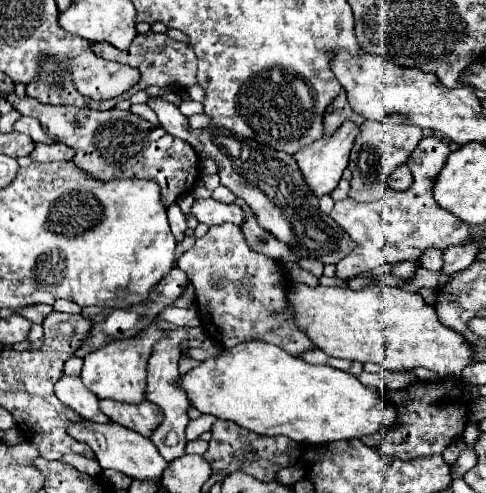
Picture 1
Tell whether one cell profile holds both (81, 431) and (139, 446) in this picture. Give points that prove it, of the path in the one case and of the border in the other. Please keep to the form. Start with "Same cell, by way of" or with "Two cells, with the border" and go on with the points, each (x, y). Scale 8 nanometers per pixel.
Same cell, by way of (103, 429), (113, 443)

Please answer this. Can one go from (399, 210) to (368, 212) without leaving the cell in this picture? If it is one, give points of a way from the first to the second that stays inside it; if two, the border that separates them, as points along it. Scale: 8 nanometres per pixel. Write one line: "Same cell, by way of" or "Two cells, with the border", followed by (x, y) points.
Same cell, by way of (389, 217), (384, 207), (374, 206)

